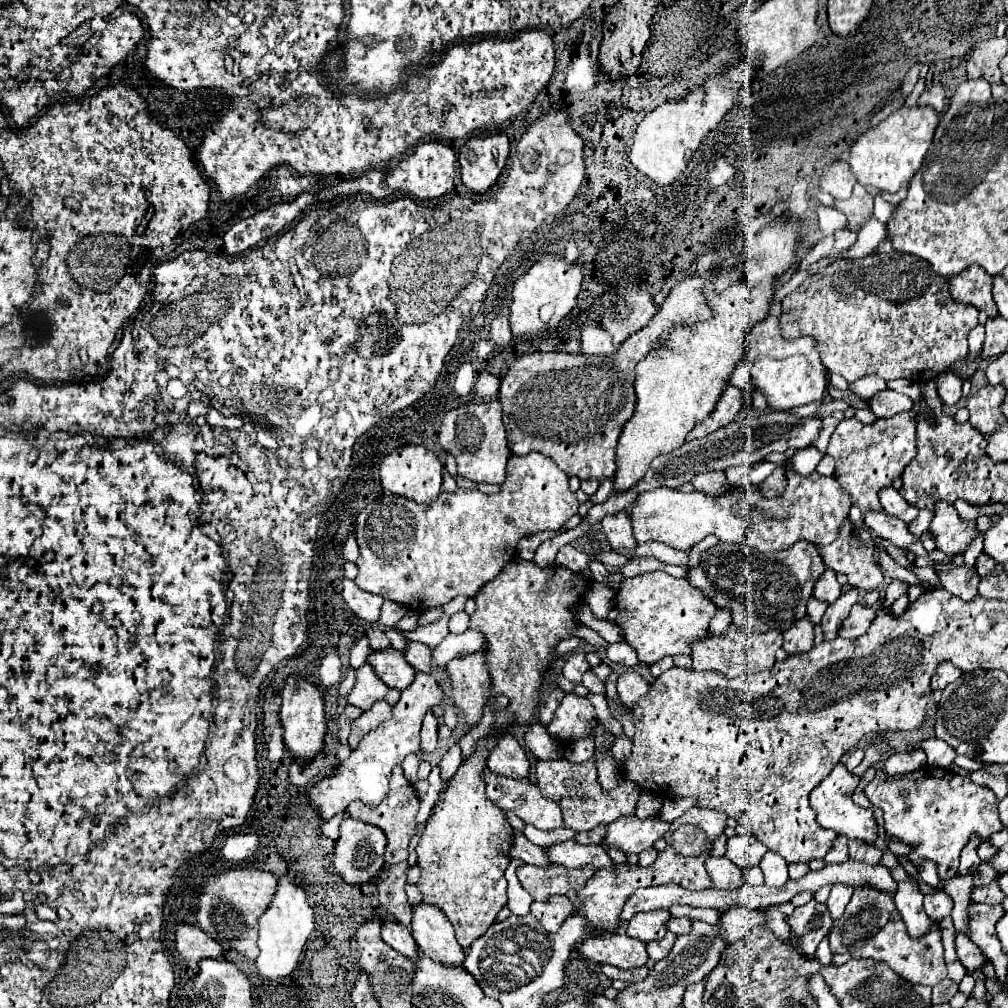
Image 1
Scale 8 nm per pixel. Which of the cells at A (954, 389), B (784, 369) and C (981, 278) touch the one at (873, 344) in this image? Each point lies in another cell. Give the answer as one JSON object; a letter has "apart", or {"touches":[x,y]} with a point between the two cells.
{"A":{"touches":[941,372]},"B":{"touches":[805,335]},"C":{"touches":[957,300]}}

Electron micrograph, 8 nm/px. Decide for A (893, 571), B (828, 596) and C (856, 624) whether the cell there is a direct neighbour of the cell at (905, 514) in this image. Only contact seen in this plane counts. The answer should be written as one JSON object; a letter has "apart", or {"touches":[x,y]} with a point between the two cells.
{"A":"apart","B":"apart","C":"apart"}

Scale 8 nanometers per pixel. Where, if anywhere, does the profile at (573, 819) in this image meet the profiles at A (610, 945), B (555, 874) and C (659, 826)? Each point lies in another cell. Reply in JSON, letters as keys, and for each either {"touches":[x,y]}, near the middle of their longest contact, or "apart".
{"A":"apart","B":"apart","C":{"touches":[620,815]}}

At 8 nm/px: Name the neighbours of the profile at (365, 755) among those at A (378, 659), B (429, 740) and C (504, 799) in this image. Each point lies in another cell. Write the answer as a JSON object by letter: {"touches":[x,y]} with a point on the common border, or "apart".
{"A":{"touches":[410,683]},"B":{"touches":[420,730]},"C":"apart"}

